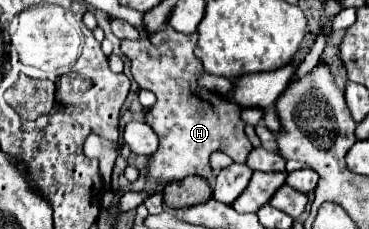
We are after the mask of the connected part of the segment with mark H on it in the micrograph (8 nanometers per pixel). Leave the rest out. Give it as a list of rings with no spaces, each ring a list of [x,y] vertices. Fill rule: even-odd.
[[[161,30],[139,40],[121,40],[121,52],[129,60],[135,82],[157,96],[155,106],[145,110],[145,122],[159,136],[159,150],[147,160],[147,180],[157,184],[183,180],[191,174],[209,180],[213,172],[209,164],[211,152],[221,150],[243,164],[253,150],[245,134],[245,122],[241,120],[243,108],[199,86],[201,62],[193,54],[195,46],[195,32],[181,34],[177,30]],[[199,92],[207,92],[207,98]]]

